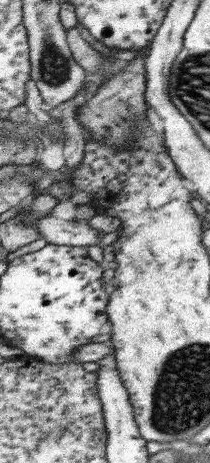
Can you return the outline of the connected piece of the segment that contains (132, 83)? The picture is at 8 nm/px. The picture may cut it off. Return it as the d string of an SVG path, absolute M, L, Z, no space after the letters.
M150 46L139 51L145 52L146 55L135 58L128 67L124 68L124 71L107 79L98 93L78 110L78 119L87 133L91 130L91 137L122 149L132 145L130 136L136 129L136 122L139 119L146 119L145 116L147 116L145 100L148 90L148 68L145 60Z

